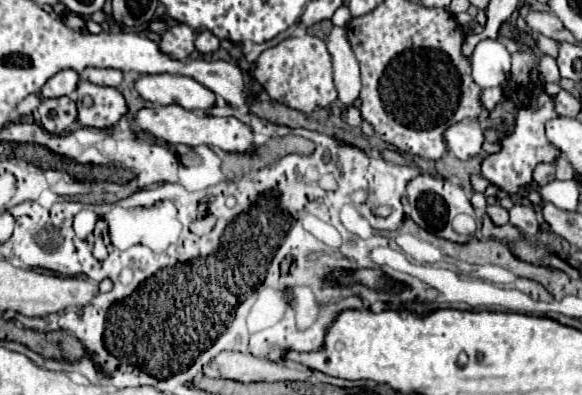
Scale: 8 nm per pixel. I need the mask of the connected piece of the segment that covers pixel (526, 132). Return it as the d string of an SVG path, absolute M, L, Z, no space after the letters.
M518 50L512 54L512 72L510 72L510 80L514 82L514 86L522 86L522 92L528 98L532 98L532 102L528 106L522 106L518 116L516 116L516 130L510 136L502 136L502 152L486 156L482 162L482 174L488 182L496 184L498 188L510 192L510 194L528 194L526 184L532 184L532 172L536 168L536 164L540 162L552 162L554 158L560 156L560 152L548 142L546 132L544 132L544 124L546 120L558 116L554 112L554 104L552 98L538 88L532 80L536 80L536 70L534 66L538 66L538 56L528 56L524 50Z

